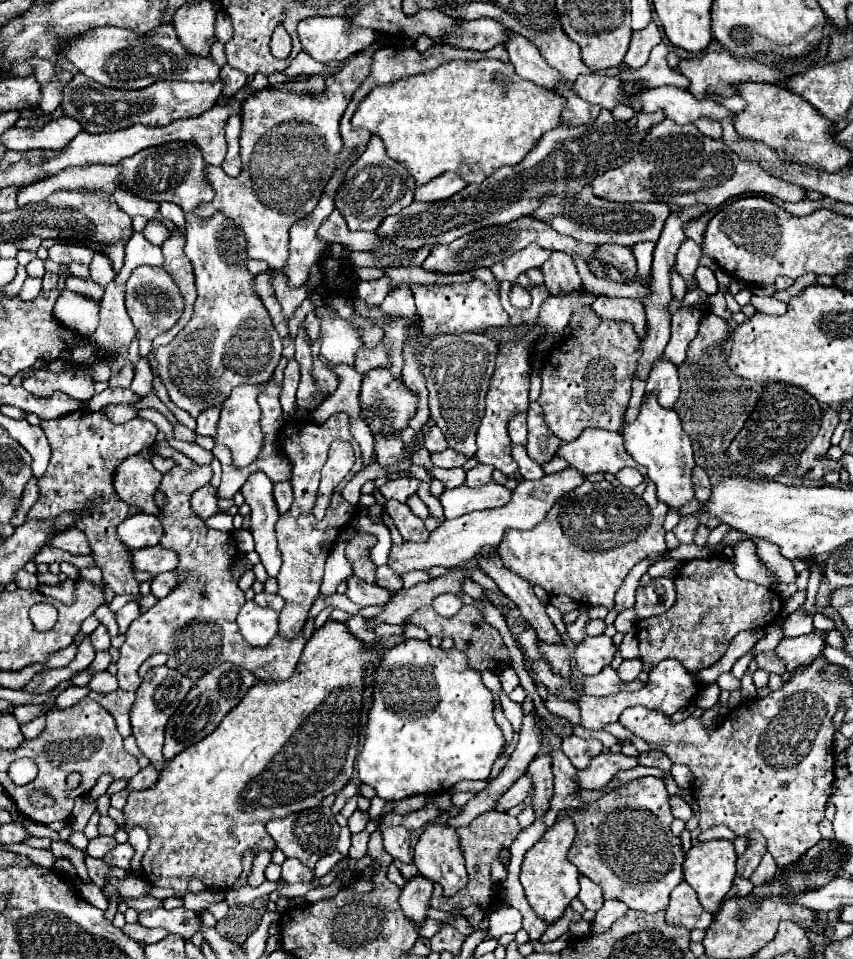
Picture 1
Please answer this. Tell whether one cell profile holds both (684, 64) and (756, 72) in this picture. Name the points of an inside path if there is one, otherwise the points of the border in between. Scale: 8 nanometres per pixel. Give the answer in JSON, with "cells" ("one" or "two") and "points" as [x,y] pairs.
{"cells":"one","points":[[720,71]]}

